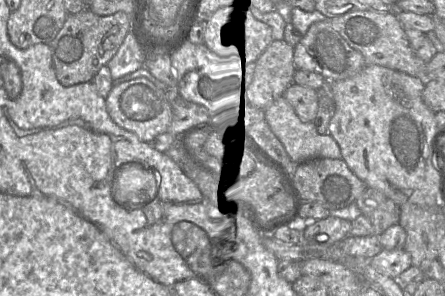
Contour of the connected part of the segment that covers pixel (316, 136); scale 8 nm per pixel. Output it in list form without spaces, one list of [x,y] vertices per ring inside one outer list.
[[[284,96],[266,110],[265,121],[295,165],[318,158],[341,159],[335,140],[319,134],[313,122],[301,121]]]

